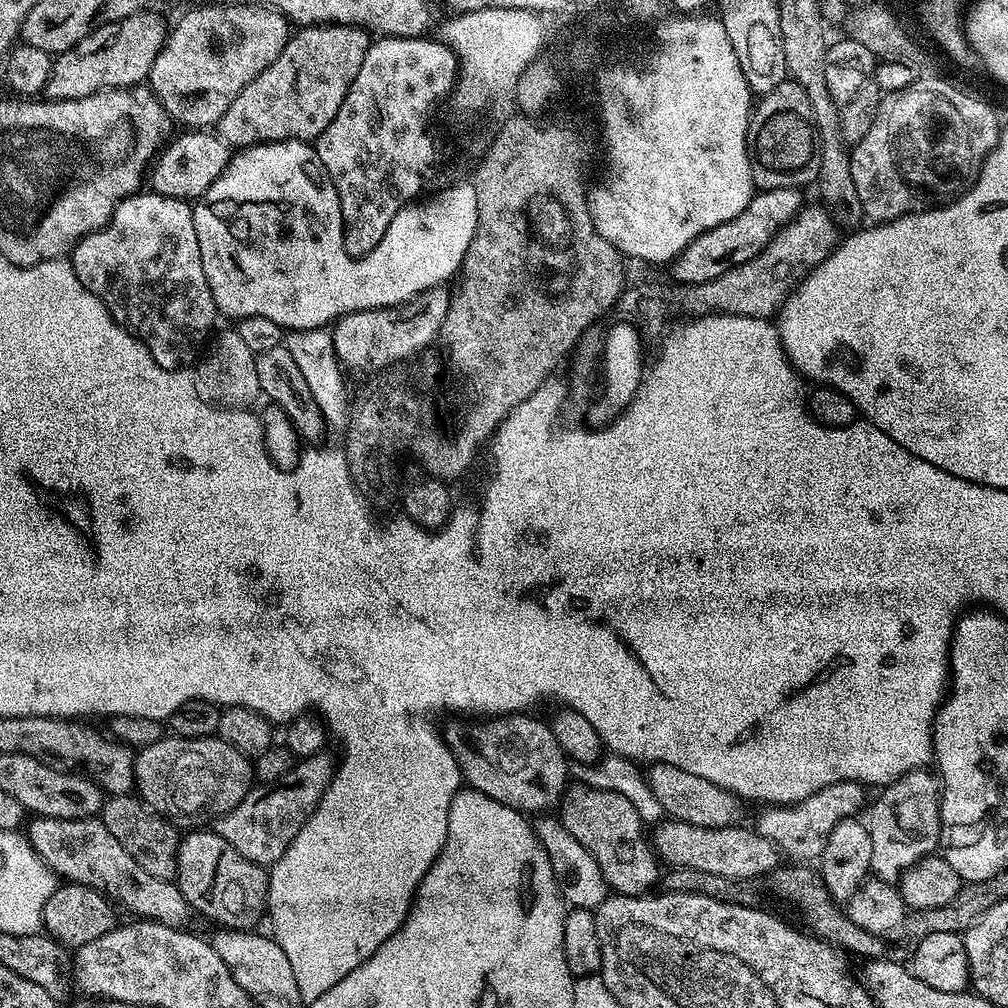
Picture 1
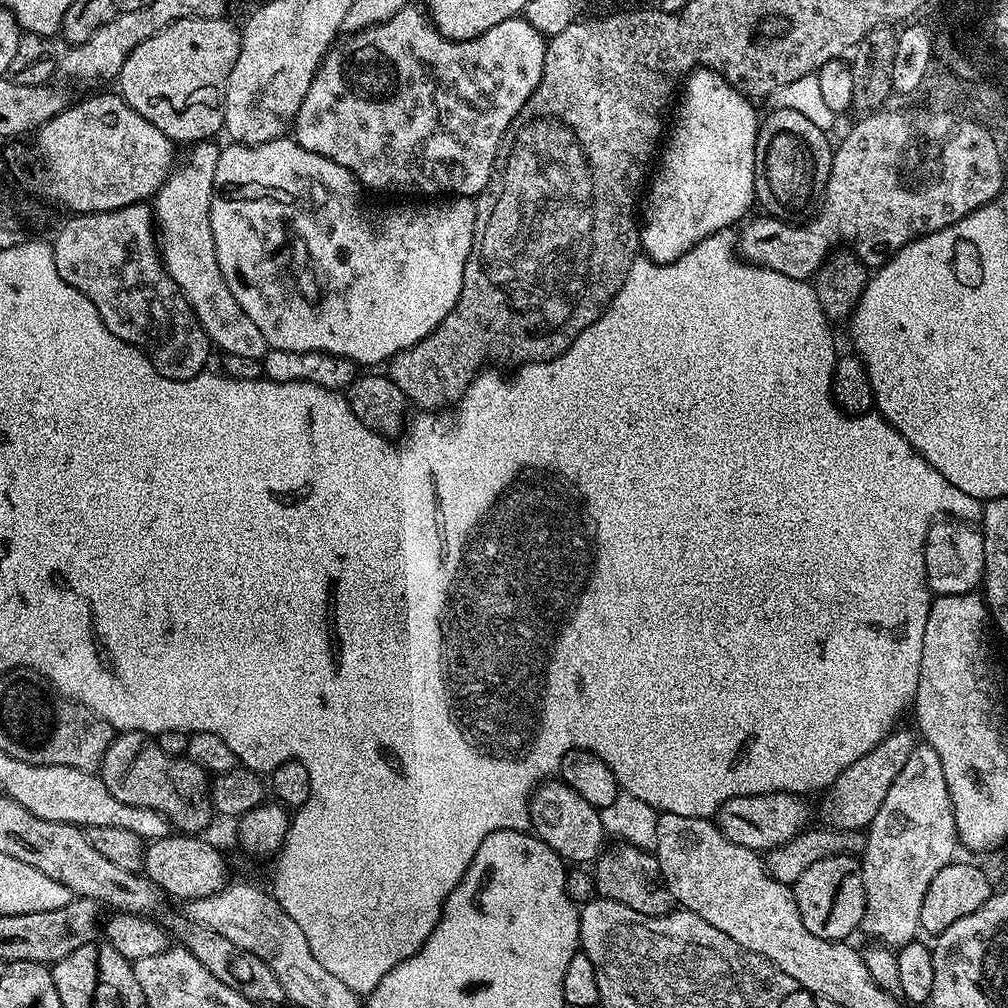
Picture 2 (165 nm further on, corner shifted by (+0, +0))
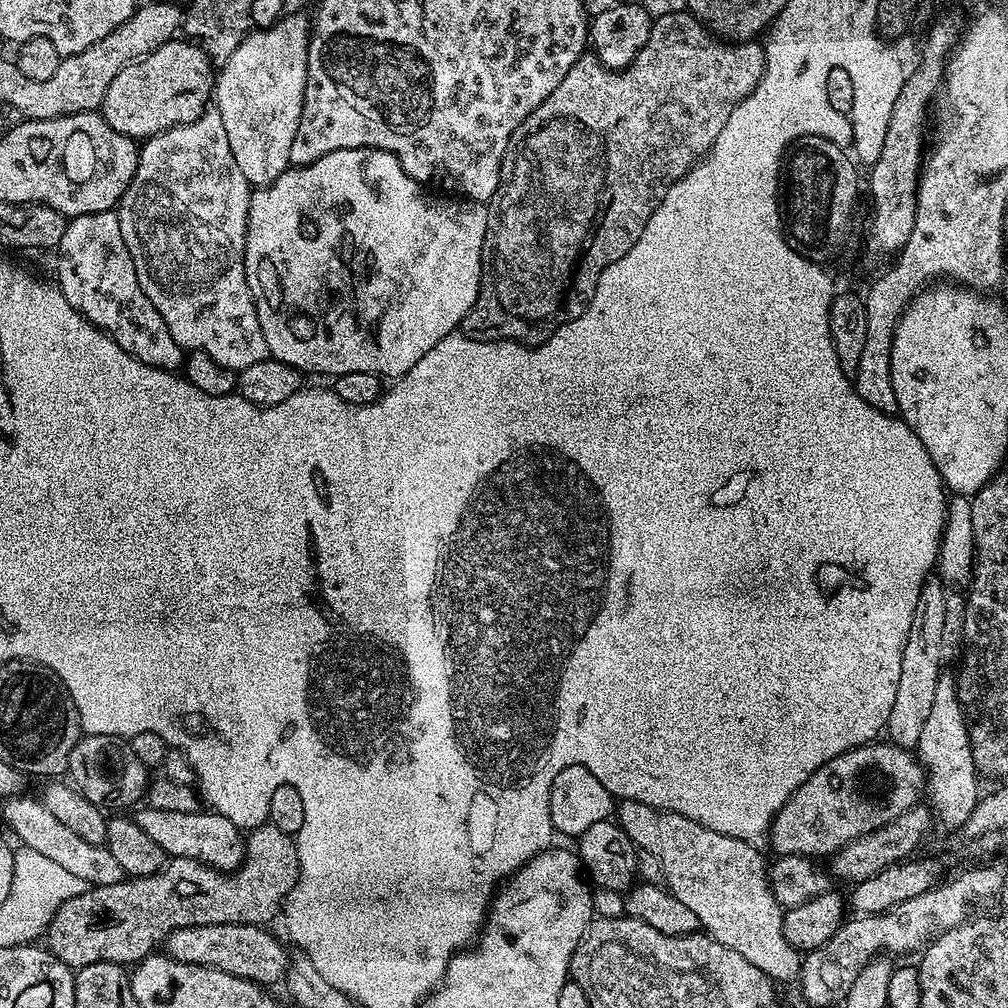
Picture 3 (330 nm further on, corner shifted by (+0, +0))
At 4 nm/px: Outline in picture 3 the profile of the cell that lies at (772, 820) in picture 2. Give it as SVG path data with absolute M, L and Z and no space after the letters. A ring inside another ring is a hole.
M891 742L863 744L814 770L772 819L770 841L782 856L828 858L842 846L884 828L917 807L926 772L909 749Z

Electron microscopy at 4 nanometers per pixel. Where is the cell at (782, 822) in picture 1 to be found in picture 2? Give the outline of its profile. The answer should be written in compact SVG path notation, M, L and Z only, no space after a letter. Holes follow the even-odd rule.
M894 730L870 754L862 754L854 766L846 766L842 774L838 774L835 782L823 793L824 805L820 812L824 815L823 823L829 828L848 828L851 832L859 832L867 829L868 823L878 814L878 806L882 806L882 801L886 798L890 786L894 786L894 778L898 778L898 773L902 771L902 766L906 766L906 761L910 754L918 747L918 740L915 735L908 732Z

